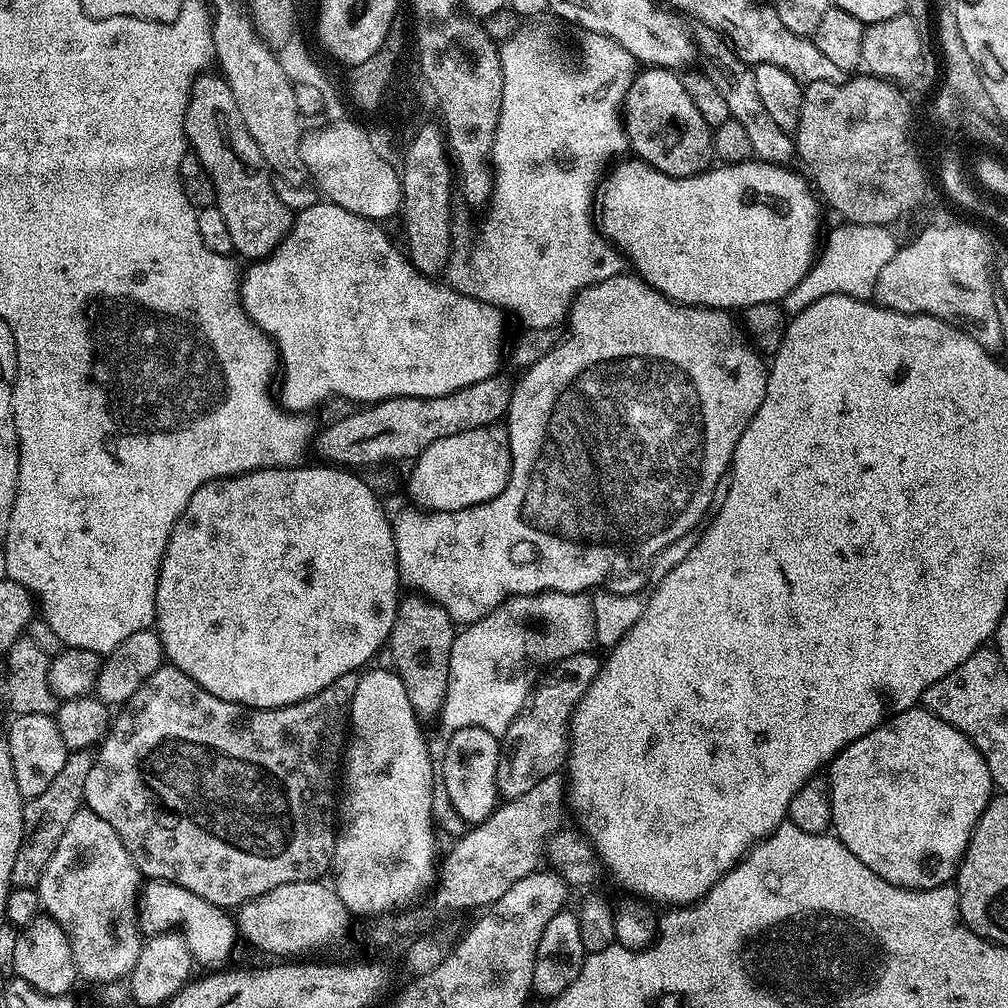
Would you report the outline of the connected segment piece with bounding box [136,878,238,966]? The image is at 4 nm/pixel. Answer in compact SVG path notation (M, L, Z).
M148 878L143 881L138 892L136 923L145 937L157 936L158 933L177 926L186 938L186 946L197 965L222 965L220 963L231 954L232 947L235 946L236 940L238 941L233 919L225 909L206 902L206 898L198 898L198 894L190 894L190 890L169 880Z

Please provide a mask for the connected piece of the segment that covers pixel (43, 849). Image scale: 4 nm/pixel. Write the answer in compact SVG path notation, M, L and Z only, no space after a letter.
M69 751L66 766L50 786L42 794L31 797L24 805L24 841L18 850L18 858L14 858L12 882L18 888L36 888L40 883L40 875L46 870L54 850L58 850L58 842L62 834L66 834L66 826L70 826L70 818L85 807L84 791L86 778L90 774L94 756L91 751Z

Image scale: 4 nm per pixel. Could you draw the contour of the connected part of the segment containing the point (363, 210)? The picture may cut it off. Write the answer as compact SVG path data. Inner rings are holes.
M340 124L340 126L334 126L330 130L318 132L310 138L304 136L304 140L300 142L300 149L308 166L314 170L316 178L320 180L316 188L321 193L325 193L327 195L325 197L331 203L342 206L343 209L350 210L351 213L358 214L360 217L366 217L367 220L384 222L384 219L390 220L396 216L394 213L394 206L398 202L396 178L394 178L392 170L380 158L376 158L368 140L364 138L364 134L358 128L348 126L348 124Z

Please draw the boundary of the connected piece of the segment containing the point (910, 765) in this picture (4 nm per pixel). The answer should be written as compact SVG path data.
M923 706L907 708L897 716L889 716L883 724L870 730L862 738L858 738L853 744L847 744L844 749L836 753L831 764L827 765L826 779L832 789L832 828L836 839L844 843L846 850L850 850L850 854L854 854L858 862L870 866L870 870L874 870L874 874L878 874L886 882L899 888L917 890L947 885L955 877L960 861L964 858L964 852L968 849L978 818L984 813L988 801L994 795L992 775L979 750L972 745L967 736L963 736L954 726L942 722L942 718L938 718Z

